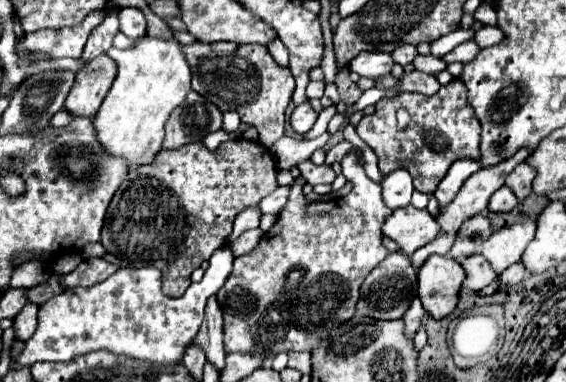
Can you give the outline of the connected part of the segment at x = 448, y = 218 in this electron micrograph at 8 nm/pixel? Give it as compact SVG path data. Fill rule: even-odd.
M522 148L522 150L518 150L514 156L506 158L506 162L500 162L498 166L490 166L490 168L480 168L478 172L474 172L474 174L462 184L462 188L460 188L460 192L456 194L456 198L454 198L448 206L440 208L440 214L436 216L436 222L440 224L440 234L438 234L432 242L428 242L426 246L422 246L422 248L412 256L414 268L420 268L422 262L424 262L430 254L442 254L442 256L446 256L448 250L450 250L450 246L454 244L454 238L456 238L456 232L458 232L460 224L462 224L466 218L474 216L474 214L486 212L486 206L488 206L490 196L492 196L500 186L504 186L504 178L506 178L506 176L508 176L520 162L524 162L530 154L532 154L532 150Z

